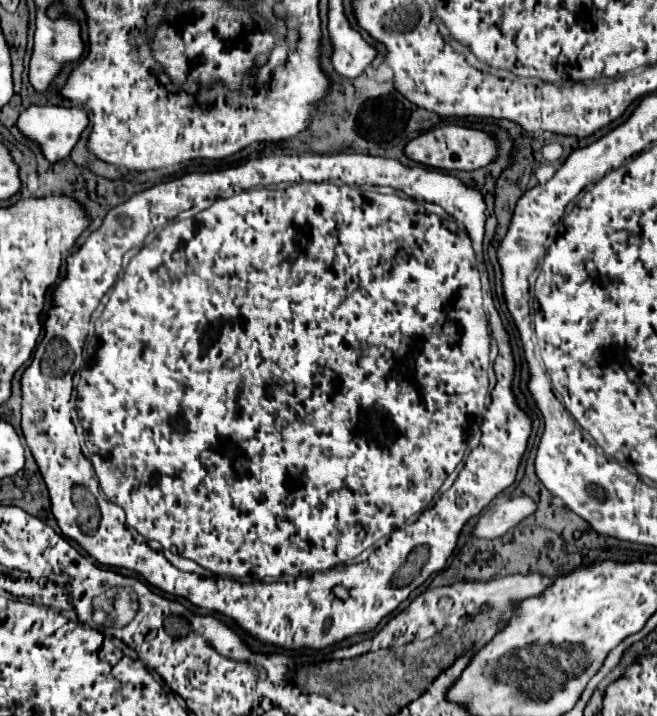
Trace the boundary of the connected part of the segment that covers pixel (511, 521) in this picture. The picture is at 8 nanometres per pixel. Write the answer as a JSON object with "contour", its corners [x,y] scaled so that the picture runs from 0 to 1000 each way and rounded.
{"contour":[[[804,693],[761,698],[731,721],[731,726],[718,737],[718,746],[725,751],[767,749],[779,735],[785,735],[801,721],[807,721],[813,712],[816,712],[816,704]]]}

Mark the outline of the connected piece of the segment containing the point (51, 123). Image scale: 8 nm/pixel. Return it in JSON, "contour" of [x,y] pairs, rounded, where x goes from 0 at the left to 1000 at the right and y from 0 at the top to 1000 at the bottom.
{"contour":[[[46,148],[27,165],[27,179],[33,182],[33,187],[43,190],[46,196],[58,198],[67,218],[76,226],[100,221],[110,212],[110,207],[116,204],[116,198],[119,198],[122,187],[131,182],[131,176],[134,176],[131,154],[113,151],[113,148]]]}

